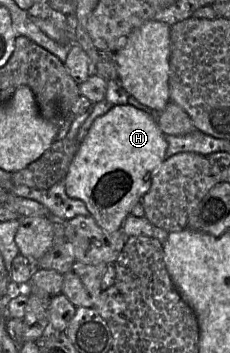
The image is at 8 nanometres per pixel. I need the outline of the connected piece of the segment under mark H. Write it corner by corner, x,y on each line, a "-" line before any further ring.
114,105
93,122
80,143
64,178
65,192
69,197
81,200
90,216
103,230
118,231
132,208
140,203
142,197
149,191
156,171
166,159
167,147
166,134
153,116
131,105

